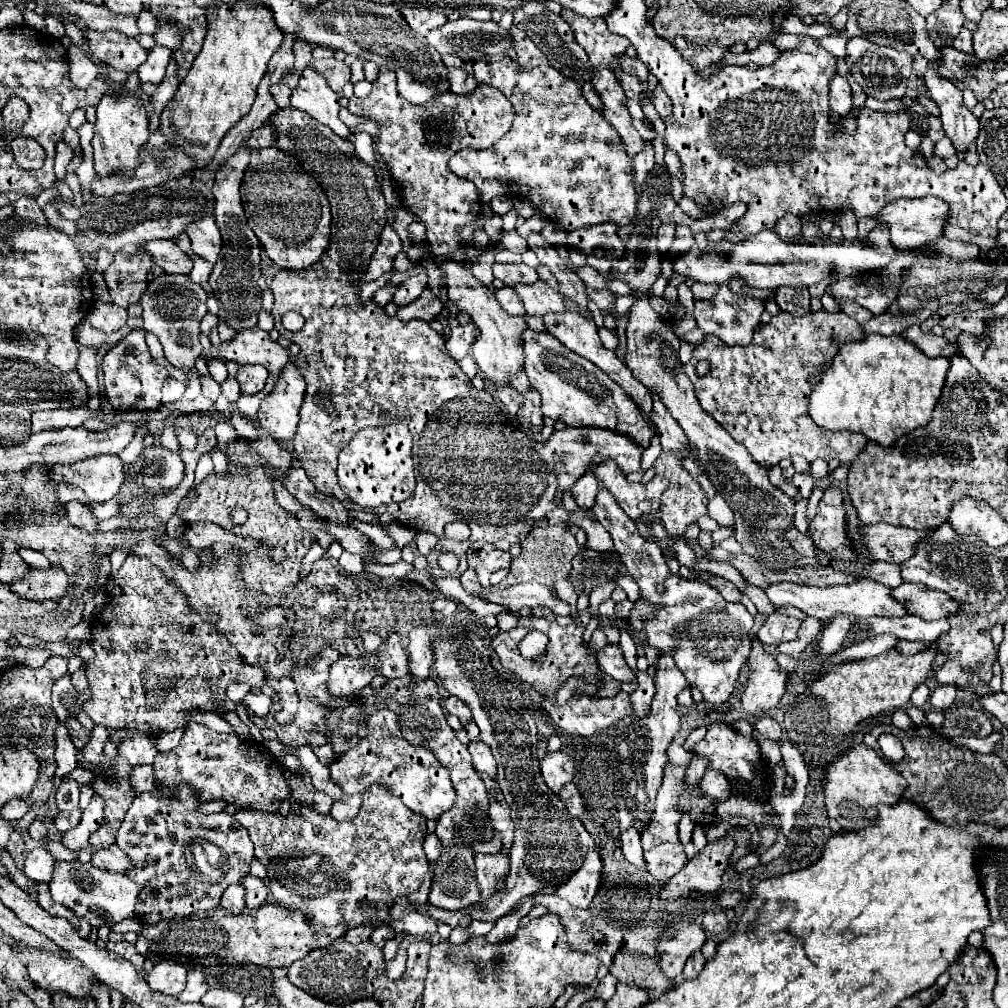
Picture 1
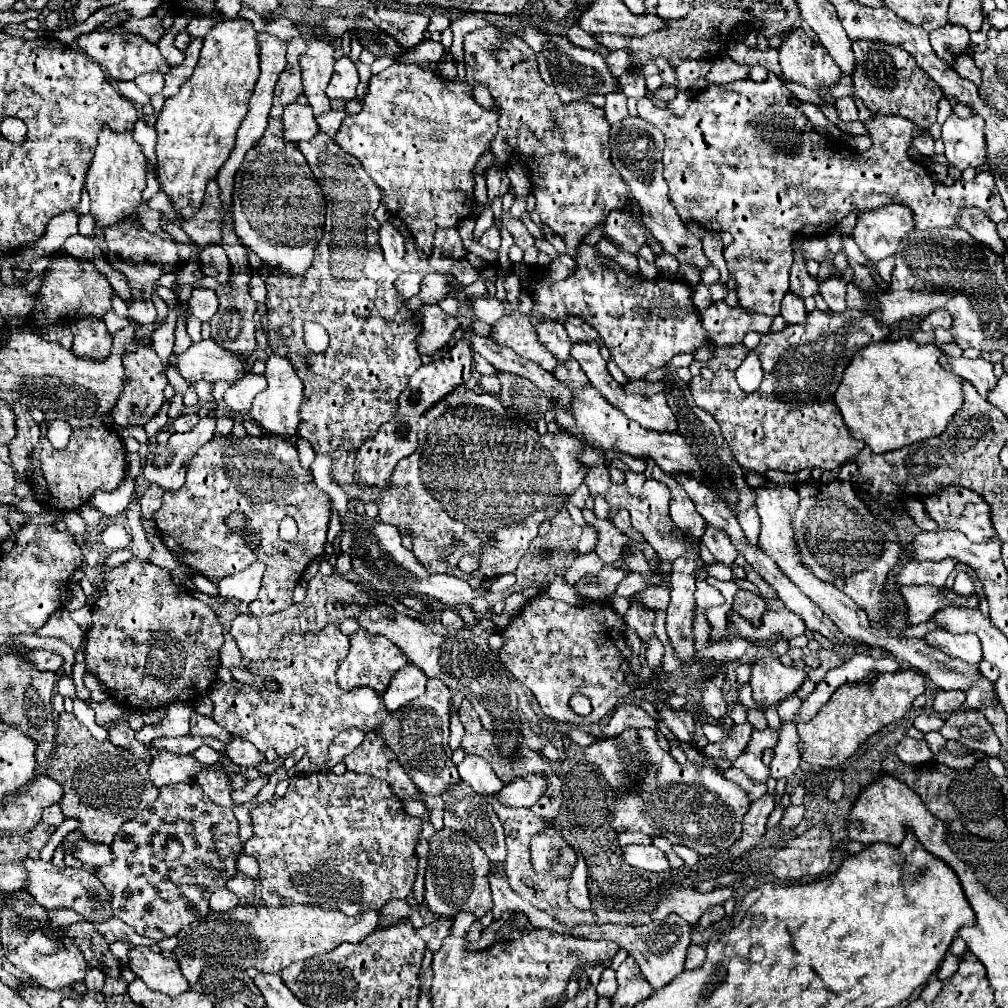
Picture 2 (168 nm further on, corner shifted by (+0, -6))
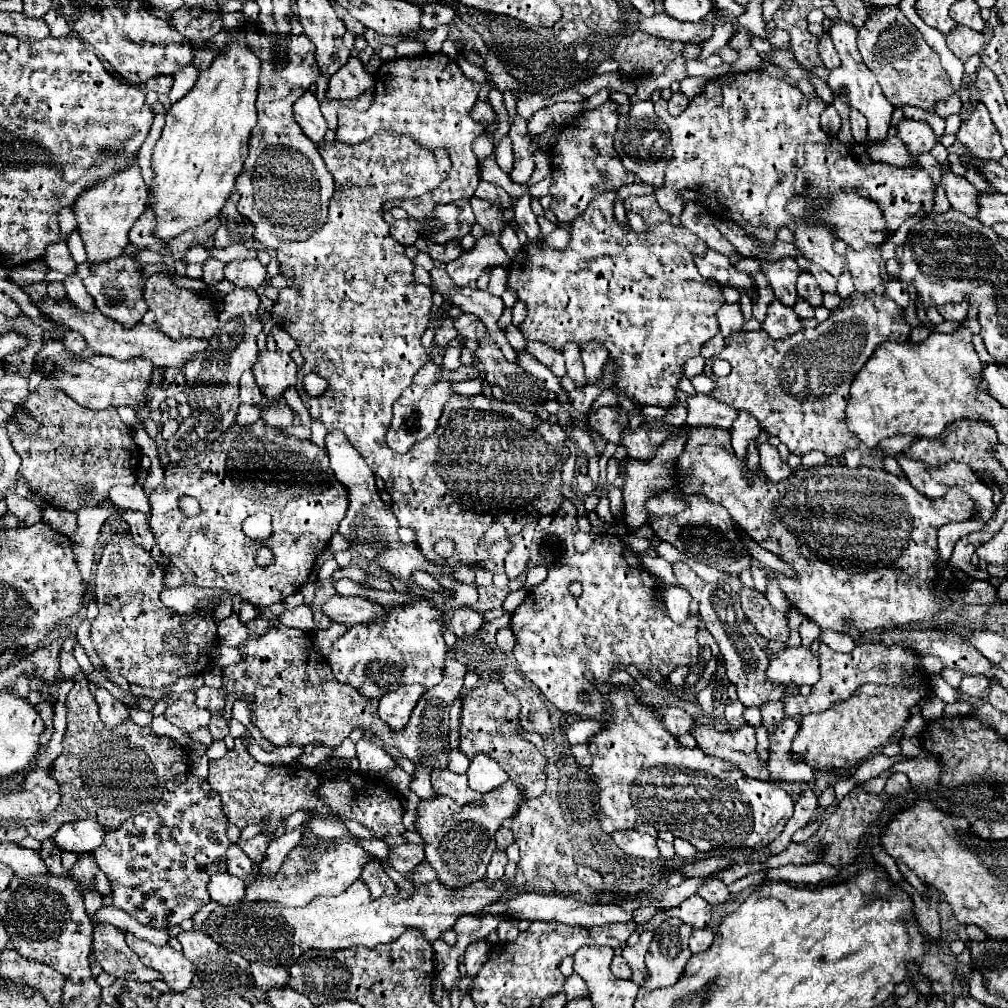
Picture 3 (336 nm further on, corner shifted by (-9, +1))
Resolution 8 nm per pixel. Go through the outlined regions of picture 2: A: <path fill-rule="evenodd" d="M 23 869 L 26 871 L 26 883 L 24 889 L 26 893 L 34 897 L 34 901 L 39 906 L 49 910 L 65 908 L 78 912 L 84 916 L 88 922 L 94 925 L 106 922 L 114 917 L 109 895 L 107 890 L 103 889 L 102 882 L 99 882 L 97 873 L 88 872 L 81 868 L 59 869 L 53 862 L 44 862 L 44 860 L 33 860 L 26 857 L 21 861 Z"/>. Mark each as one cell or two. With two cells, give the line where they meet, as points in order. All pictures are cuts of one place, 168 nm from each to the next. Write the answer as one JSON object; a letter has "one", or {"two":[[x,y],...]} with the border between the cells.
{"A":"one"}

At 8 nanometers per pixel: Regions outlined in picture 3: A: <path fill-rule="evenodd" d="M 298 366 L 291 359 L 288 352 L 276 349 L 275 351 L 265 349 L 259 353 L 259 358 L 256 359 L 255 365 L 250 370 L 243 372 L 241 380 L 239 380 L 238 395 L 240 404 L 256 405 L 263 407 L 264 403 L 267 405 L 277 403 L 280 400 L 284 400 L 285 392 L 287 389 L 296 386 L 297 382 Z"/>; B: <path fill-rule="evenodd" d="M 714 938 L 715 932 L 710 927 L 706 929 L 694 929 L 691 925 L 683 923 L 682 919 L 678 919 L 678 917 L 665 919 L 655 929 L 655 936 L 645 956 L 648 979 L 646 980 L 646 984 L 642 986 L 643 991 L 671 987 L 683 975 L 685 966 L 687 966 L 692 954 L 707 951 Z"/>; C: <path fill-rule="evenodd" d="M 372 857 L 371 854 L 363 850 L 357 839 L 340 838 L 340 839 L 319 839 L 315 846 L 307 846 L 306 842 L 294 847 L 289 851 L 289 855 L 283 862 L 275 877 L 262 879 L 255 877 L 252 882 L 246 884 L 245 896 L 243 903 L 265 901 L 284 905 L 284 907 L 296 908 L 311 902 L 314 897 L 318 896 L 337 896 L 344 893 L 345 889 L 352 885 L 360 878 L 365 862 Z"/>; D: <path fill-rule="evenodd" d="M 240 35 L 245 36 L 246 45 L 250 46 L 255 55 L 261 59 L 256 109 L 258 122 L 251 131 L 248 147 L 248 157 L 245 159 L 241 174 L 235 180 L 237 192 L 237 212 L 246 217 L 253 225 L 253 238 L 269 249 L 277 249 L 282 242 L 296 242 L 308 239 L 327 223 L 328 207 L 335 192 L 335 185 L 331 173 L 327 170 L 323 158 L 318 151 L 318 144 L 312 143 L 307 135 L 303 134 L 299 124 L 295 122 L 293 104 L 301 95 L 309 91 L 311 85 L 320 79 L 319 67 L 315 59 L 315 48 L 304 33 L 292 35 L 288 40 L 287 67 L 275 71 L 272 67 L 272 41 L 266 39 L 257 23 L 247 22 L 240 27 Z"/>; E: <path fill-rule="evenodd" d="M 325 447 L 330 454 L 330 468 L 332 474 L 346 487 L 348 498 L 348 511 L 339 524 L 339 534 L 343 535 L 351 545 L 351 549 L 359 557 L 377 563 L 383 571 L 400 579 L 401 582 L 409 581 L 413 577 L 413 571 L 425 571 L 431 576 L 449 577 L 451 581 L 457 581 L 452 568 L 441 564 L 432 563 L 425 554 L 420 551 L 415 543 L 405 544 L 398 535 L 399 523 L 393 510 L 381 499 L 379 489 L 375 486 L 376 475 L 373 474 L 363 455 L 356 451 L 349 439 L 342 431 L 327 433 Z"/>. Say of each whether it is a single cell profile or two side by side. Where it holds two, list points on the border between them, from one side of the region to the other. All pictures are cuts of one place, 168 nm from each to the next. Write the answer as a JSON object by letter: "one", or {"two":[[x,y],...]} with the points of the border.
{"A":{"two":[[251,369],[256,385],[265,402]]},"B":{"two":[[693,927],[688,938],[688,949],[691,954]]},"C":"one","D":"one","E":"one"}

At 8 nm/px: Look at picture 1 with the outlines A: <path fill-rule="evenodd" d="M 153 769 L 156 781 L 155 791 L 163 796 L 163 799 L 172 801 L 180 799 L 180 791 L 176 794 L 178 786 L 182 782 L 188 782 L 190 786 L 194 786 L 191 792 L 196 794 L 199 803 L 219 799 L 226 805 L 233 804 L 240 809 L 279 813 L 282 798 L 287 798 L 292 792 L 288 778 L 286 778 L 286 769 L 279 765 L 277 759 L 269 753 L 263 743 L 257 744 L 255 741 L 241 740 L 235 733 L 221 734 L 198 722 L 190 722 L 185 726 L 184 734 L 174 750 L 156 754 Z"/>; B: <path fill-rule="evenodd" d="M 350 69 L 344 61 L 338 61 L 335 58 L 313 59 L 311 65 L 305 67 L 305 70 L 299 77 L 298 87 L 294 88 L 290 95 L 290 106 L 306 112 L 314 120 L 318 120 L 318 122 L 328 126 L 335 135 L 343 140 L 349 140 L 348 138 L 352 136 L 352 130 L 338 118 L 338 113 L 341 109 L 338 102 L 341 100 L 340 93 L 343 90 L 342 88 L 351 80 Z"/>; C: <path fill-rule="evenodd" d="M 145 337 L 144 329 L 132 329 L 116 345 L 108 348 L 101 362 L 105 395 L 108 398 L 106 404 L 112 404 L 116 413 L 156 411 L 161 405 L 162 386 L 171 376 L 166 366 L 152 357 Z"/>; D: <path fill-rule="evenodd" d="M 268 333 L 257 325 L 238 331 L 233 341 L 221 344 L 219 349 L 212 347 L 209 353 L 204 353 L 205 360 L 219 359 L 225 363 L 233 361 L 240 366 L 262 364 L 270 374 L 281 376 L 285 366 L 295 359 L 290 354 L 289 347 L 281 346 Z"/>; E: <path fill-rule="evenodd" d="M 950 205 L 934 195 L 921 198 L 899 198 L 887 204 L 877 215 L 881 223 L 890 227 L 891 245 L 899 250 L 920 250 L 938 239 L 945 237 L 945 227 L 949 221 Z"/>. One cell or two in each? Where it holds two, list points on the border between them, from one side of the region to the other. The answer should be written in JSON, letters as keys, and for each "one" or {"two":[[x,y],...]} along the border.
{"A":"one","B":{"two":[[310,66],[325,79],[329,87],[339,94]]},"C":"one","D":"one","E":"one"}

